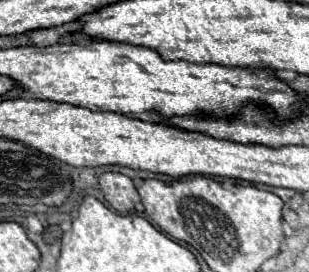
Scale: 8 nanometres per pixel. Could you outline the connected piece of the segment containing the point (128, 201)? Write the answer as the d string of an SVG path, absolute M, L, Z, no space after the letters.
M107 171L99 177L99 187L105 195L105 201L119 213L135 213L141 197L127 175Z

